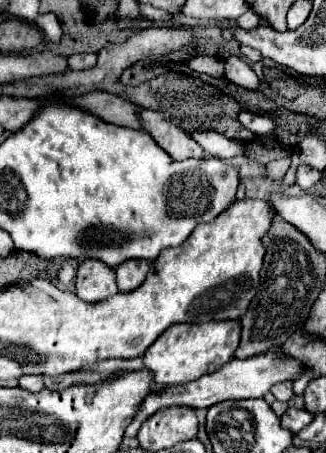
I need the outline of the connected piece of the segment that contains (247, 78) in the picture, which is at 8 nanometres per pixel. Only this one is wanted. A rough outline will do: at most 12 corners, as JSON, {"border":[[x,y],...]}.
{"border":[[237,56],[225,60],[225,78],[259,90],[259,76]]}

